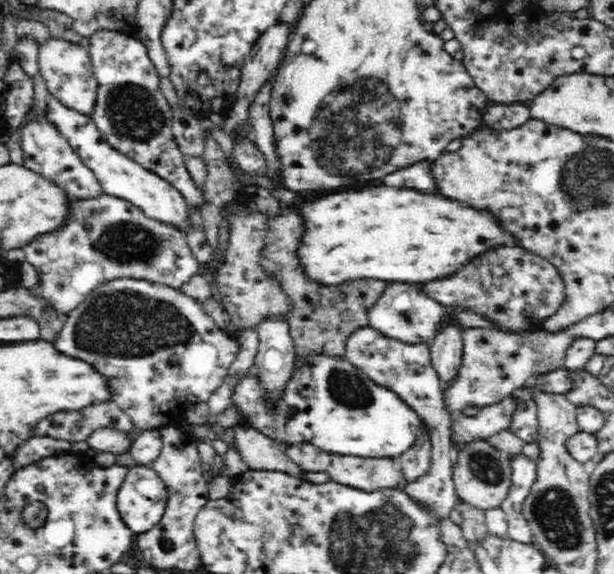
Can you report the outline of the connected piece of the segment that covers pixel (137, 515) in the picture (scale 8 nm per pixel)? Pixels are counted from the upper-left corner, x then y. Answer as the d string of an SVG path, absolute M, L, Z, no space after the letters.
M149 466L127 467L122 483L115 493L117 510L122 521L136 535L140 535L154 529L162 519L168 494L161 477Z

